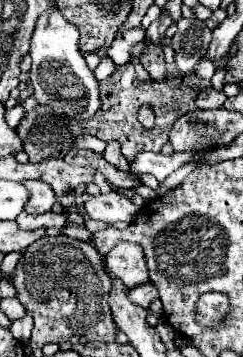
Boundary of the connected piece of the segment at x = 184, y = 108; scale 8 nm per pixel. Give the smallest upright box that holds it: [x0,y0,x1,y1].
[99,43,197,161]

